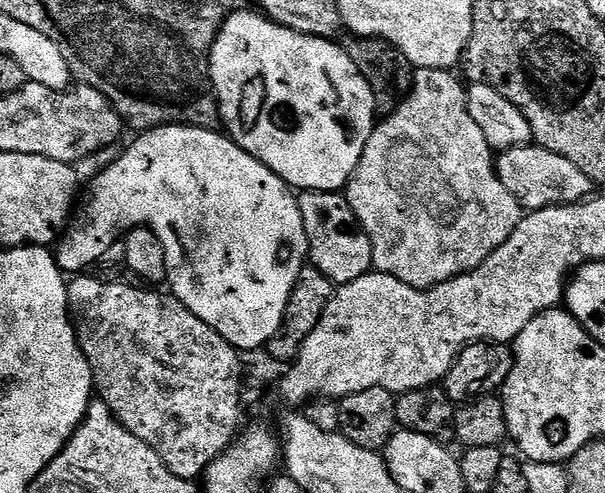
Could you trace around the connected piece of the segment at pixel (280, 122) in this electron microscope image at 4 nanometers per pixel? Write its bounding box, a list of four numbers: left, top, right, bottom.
[208,11,378,192]

